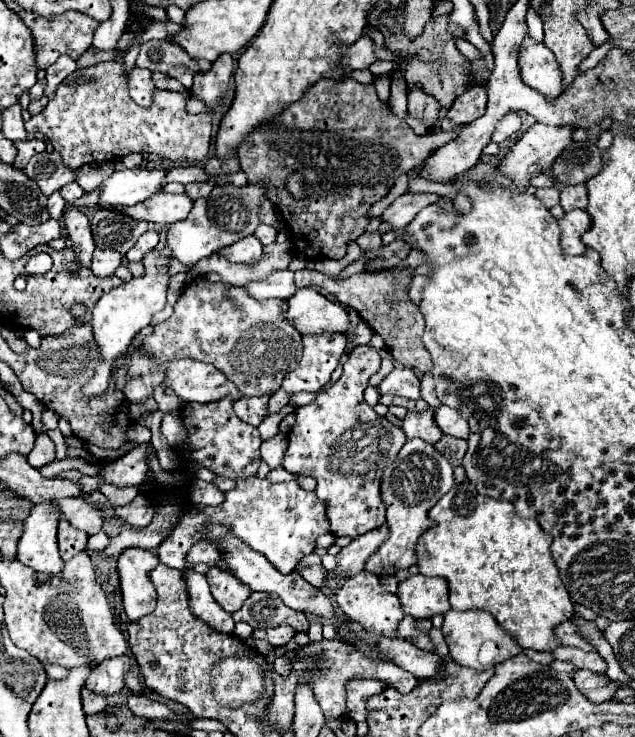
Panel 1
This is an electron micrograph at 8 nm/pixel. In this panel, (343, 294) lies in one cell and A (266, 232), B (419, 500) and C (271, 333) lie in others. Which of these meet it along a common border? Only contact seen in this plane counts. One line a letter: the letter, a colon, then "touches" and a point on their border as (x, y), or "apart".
A: apart
B: apart
C: apart

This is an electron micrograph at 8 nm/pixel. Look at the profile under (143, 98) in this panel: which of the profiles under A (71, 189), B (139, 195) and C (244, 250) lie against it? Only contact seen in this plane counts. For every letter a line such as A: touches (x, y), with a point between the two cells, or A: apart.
A: apart
B: apart
C: apart

